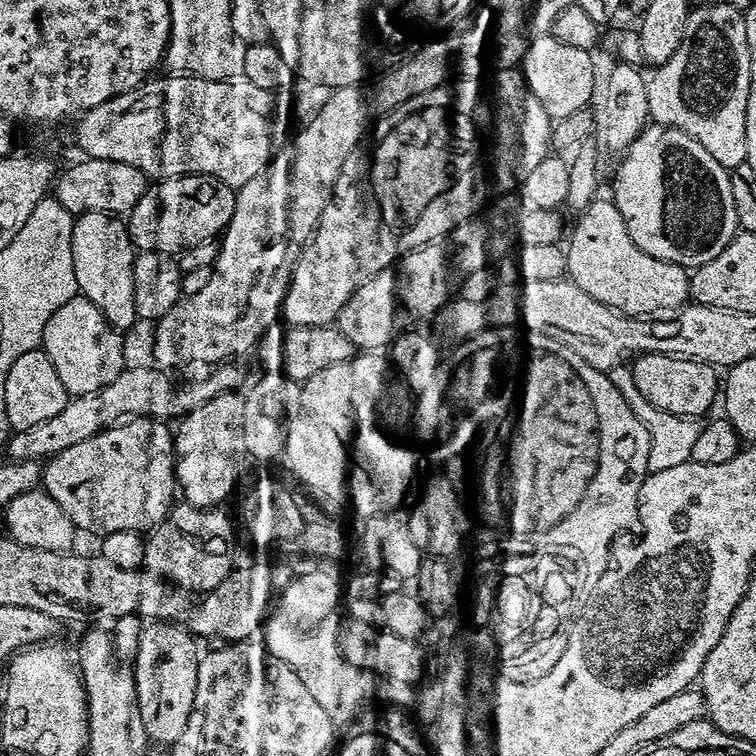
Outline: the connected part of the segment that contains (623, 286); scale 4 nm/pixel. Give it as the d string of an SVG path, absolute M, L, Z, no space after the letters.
M598 198L586 211L579 213L577 220L580 221L572 232L572 241L566 244L567 275L582 286L590 298L598 298L598 302L627 316L641 318L672 314L689 303L689 273L679 264L654 258L638 247L611 199Z

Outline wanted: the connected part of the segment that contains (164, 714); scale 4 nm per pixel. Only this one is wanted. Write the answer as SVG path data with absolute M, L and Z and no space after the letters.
M151 621L141 632L132 671L144 728L155 745L173 744L186 730L197 689L200 649L195 643L195 637L185 627L171 621Z

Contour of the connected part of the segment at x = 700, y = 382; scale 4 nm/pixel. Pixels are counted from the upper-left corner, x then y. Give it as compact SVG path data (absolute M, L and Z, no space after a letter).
M645 352L631 361L630 374L638 390L642 390L642 398L658 410L669 412L675 416L704 418L709 415L712 403L718 400L717 369L711 364L703 364L697 360L683 360L680 356L667 356L657 352Z

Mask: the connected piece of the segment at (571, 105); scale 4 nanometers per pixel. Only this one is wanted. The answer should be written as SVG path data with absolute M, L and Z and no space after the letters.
M550 34L537 36L526 50L522 61L524 80L528 88L544 104L549 116L556 120L574 114L574 110L582 110L593 103L594 62L592 52L578 50L578 46L566 46L566 42L558 42Z

